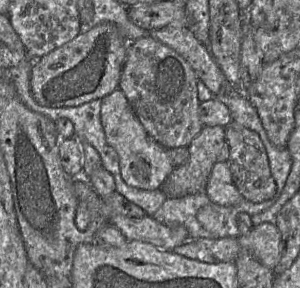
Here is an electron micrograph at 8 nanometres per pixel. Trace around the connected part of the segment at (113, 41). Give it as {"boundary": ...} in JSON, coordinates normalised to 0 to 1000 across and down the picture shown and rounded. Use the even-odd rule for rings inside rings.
{"boundary":[[[377,80],[280,97],[240,142],[120,205],[100,250],[107,337],[163,372],[243,372],[343,344],[397,306],[430,153]]]}

